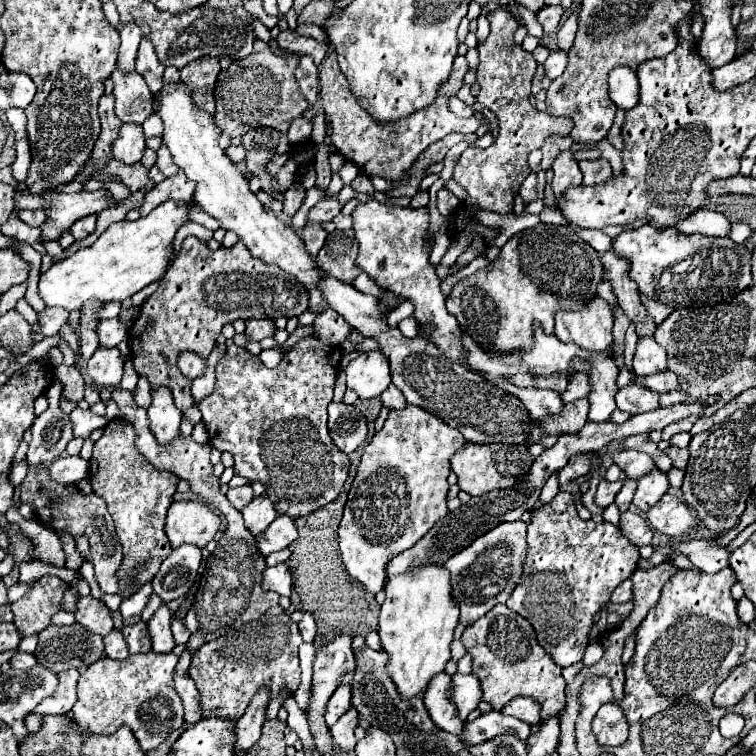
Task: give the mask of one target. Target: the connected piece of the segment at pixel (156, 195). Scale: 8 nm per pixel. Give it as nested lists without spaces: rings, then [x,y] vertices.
[[[178,171],[176,175],[164,179],[152,191],[146,193],[144,203],[140,207],[140,217],[146,217],[152,209],[156,209],[158,205],[162,205],[166,201],[186,203],[186,201],[192,199],[192,193],[194,193],[194,181],[190,181],[184,175],[184,171]]]

